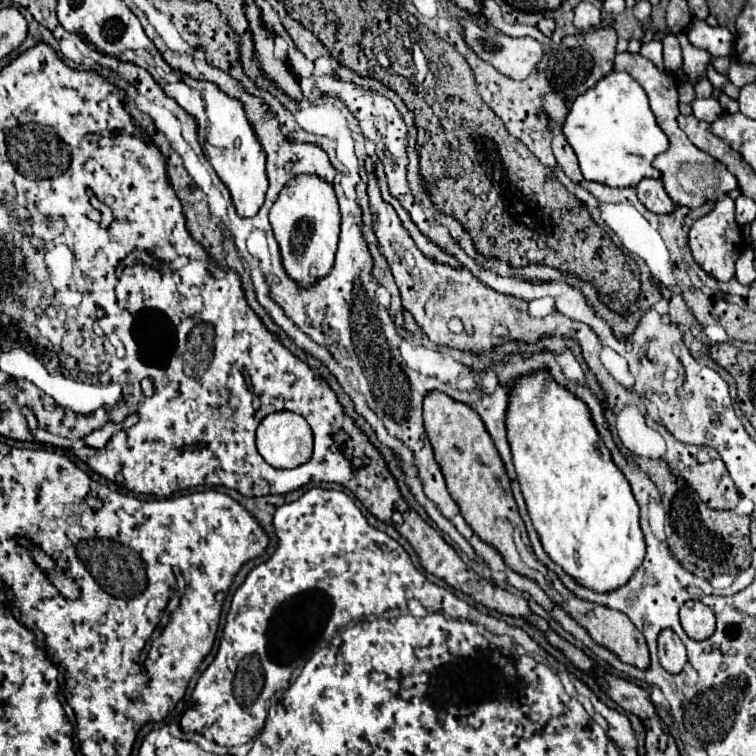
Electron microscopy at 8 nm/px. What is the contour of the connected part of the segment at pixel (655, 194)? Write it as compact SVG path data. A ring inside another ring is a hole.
M641 180L637 186L637 194L643 206L655 214L669 214L675 208L671 198L663 190L661 180Z

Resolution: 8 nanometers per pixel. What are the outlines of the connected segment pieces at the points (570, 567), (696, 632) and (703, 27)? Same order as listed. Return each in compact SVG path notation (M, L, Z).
M541 370L537 374L529 374L529 376L521 378L511 390L509 408L507 408L507 440L511 444L513 464L515 464L515 470L517 470L517 478L519 478L519 484L521 484L523 498L527 502L531 522L533 522L537 534L539 534L539 540L541 540L543 550L547 552L547 556L555 564L559 564L571 578L575 578L575 582L579 582L581 586L587 586L589 590L605 594L605 592L617 590L619 586L625 586L633 578L635 570L641 566L641 562L645 558L645 538L643 538L643 532L641 532L641 526L639 526L639 506L637 506L637 502L635 502L635 498L631 494L629 482L625 480L621 470L613 464L609 450L605 448L603 440L599 438L599 434L597 434L597 430L595 430L595 426L591 422L587 406L581 400L577 400L573 394L569 394L569 390L555 384L555 380L551 378L551 374L547 370Z
M689 600L681 606L681 626L691 640L707 640L715 632L715 614L705 604Z
M693 20L687 28L687 38L693 46L703 48L713 56L733 54L733 34L723 26L711 28L705 20Z

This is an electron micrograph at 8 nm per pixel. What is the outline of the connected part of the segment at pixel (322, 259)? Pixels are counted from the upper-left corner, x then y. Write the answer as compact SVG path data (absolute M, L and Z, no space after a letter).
M305 174L289 180L269 212L269 222L281 250L283 268L287 270L289 278L295 278L299 286L315 286L319 278L325 278L331 272L331 266L335 262L335 252L337 252L337 240L339 240L339 204L331 184L323 182L317 176L305 176Z

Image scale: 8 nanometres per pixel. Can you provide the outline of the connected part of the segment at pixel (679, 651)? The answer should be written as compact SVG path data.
M663 630L659 634L659 660L669 674L683 672L683 666L687 664L685 646L673 630Z

